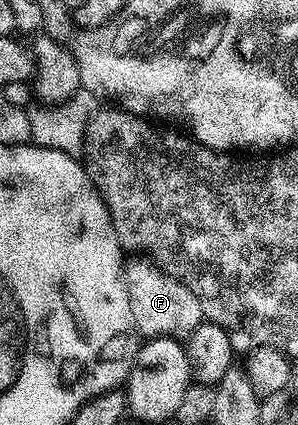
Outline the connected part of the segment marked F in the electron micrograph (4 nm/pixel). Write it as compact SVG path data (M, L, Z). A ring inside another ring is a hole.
M149 261L133 263L124 268L125 288L131 301L131 317L137 326L138 336L146 340L174 338L184 340L203 321L201 302L187 285Z

